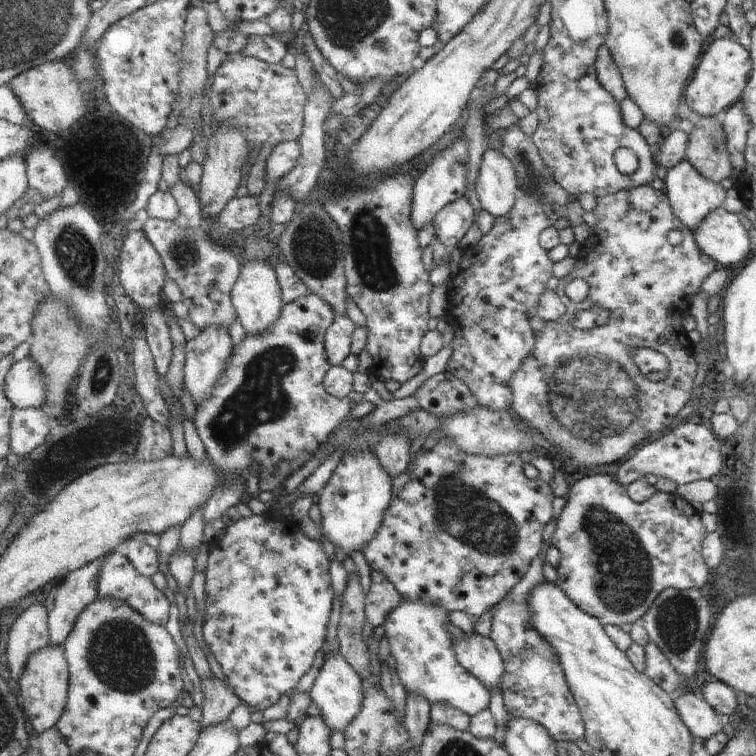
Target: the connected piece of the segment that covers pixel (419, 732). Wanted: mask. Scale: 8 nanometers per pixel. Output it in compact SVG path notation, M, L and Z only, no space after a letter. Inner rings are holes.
M408 692L404 723L407 725L415 749L419 750L431 722L432 704L422 696Z

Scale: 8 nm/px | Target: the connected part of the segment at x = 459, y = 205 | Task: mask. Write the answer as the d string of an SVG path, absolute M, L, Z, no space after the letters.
M465 196L448 204L434 220L435 236L448 249L457 246L475 222L475 208Z

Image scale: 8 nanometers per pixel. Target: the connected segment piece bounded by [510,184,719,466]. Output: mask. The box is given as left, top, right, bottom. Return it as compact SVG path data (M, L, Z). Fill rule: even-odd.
M651 184L641 185L631 190L624 190L616 192L612 195L599 197L596 199L596 208L593 211L596 223L591 228L589 237L580 244L580 249L575 257L573 270L561 278L559 286L556 288L556 293L561 297L561 300L566 304L566 315L555 321L554 323L544 322L542 331L535 332L536 334L536 346L532 350L532 353L520 364L519 370L515 372L515 376L510 382L510 390L512 391L513 402L511 409L516 412L517 415L523 415L527 418L531 427L540 431L540 434L545 440L549 441L552 448L551 451L557 453L563 460L575 464L575 466L603 466L603 464L620 464L623 459L627 458L634 449L644 443L653 432L663 432L669 428L669 424L673 422L673 418L677 416L677 412L683 408L683 404L690 400L691 388L693 386L693 376L695 376L695 360L691 356L691 344L685 336L686 332L683 332L681 328L681 314L687 312L687 306L690 306L690 300L699 292L700 286L703 284L709 274L717 271L719 265L717 262L713 262L708 255L701 252L696 245L691 231L673 214L672 207L669 204L669 197L666 191L653 188ZM669 230L677 230L681 236L681 242L673 246L669 244ZM576 278L584 278L589 284L591 294L587 300L582 303L573 302L569 295L566 293L566 286ZM593 305L601 305L612 310L612 320L608 325L598 329L578 329L575 328L574 318L577 312L583 309L591 308ZM637 349L653 349L657 352L665 354L669 359L669 376L664 381L655 382L645 376L645 373L637 366L636 363L636 350Z

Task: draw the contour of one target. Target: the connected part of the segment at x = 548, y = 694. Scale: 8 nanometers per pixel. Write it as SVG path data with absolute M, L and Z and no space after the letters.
M545 553L529 567L523 580L493 608L489 636L496 642L504 658L505 674L502 688L504 706L514 717L541 723L556 741L577 742L586 738L586 726L574 694L570 690L558 650L548 643L532 625L528 596L536 586L546 582L543 576Z

